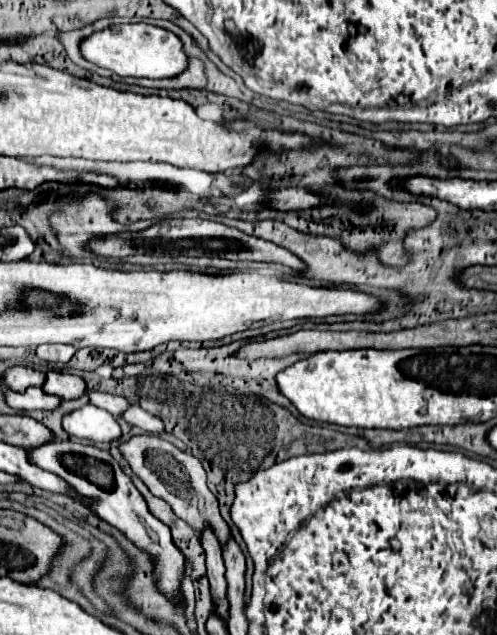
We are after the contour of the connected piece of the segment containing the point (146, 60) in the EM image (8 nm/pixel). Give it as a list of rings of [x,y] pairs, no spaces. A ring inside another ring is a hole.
[[[120,24],[110,26],[102,32],[94,32],[80,44],[80,50],[86,60],[94,62],[100,68],[108,68],[118,76],[132,78],[174,78],[188,68],[188,54],[182,48],[182,40],[150,24]]]

